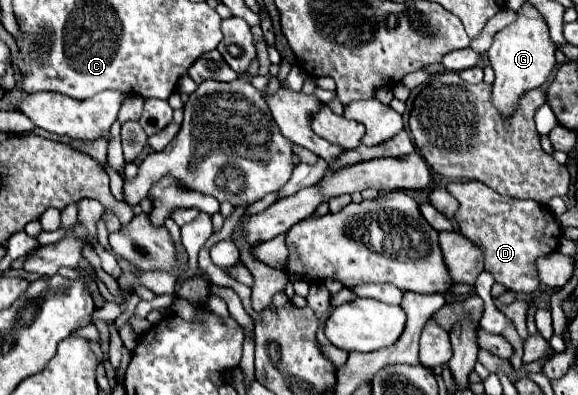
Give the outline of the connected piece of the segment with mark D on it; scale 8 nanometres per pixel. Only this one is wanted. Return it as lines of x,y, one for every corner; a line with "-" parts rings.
455,181
447,185
447,191
459,201
455,221
461,233
483,251
485,271
513,293
533,293
539,287
535,259
559,247
561,227
551,211
537,201
497,195
481,181

